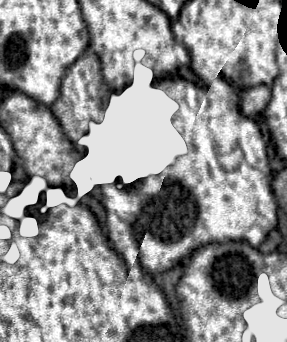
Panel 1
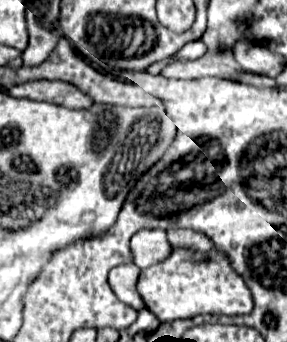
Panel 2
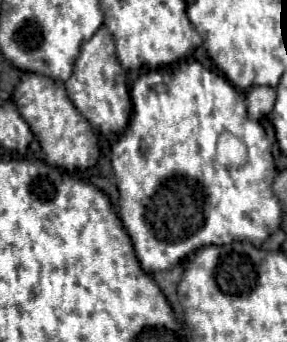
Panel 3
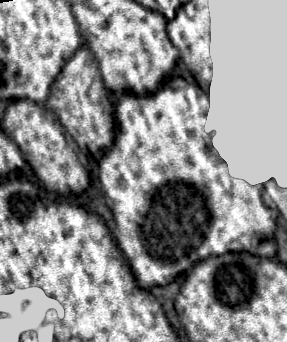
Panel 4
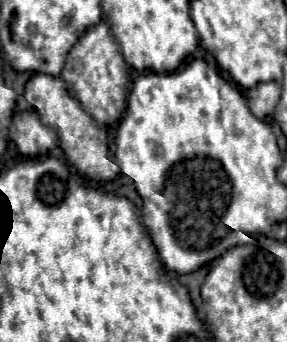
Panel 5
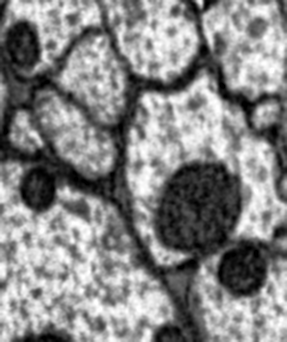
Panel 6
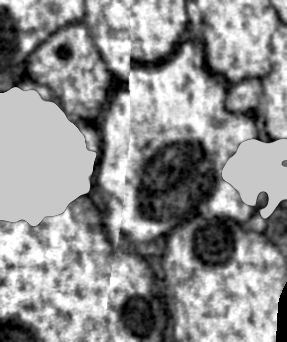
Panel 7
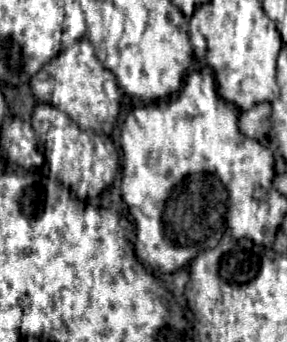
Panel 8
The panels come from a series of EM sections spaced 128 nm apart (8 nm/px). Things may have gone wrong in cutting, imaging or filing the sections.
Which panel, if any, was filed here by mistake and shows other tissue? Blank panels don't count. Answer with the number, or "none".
2

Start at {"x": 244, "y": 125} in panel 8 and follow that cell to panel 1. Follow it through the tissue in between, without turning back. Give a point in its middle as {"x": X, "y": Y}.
{"x": 254, "y": 100}

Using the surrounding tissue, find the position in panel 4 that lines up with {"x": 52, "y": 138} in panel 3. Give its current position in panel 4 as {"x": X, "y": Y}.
{"x": 42, "y": 163}

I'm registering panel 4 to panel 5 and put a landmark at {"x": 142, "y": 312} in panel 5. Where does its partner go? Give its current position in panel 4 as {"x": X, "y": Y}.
{"x": 117, "y": 325}

